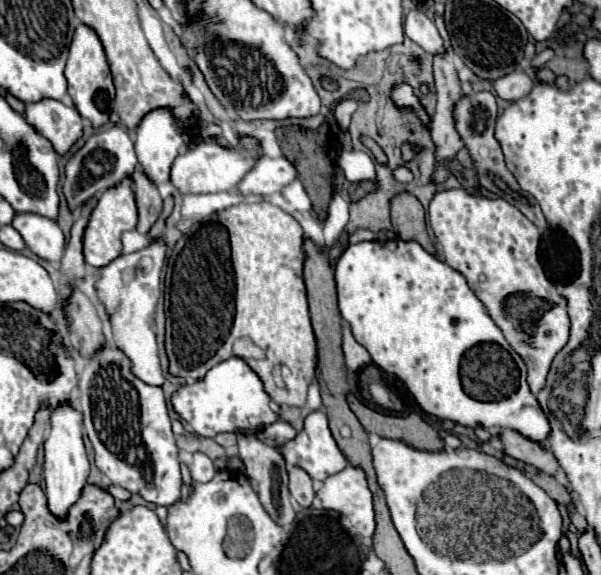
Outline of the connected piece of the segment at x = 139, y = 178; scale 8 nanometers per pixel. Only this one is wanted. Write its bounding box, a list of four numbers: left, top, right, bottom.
[131,171,163,235]

